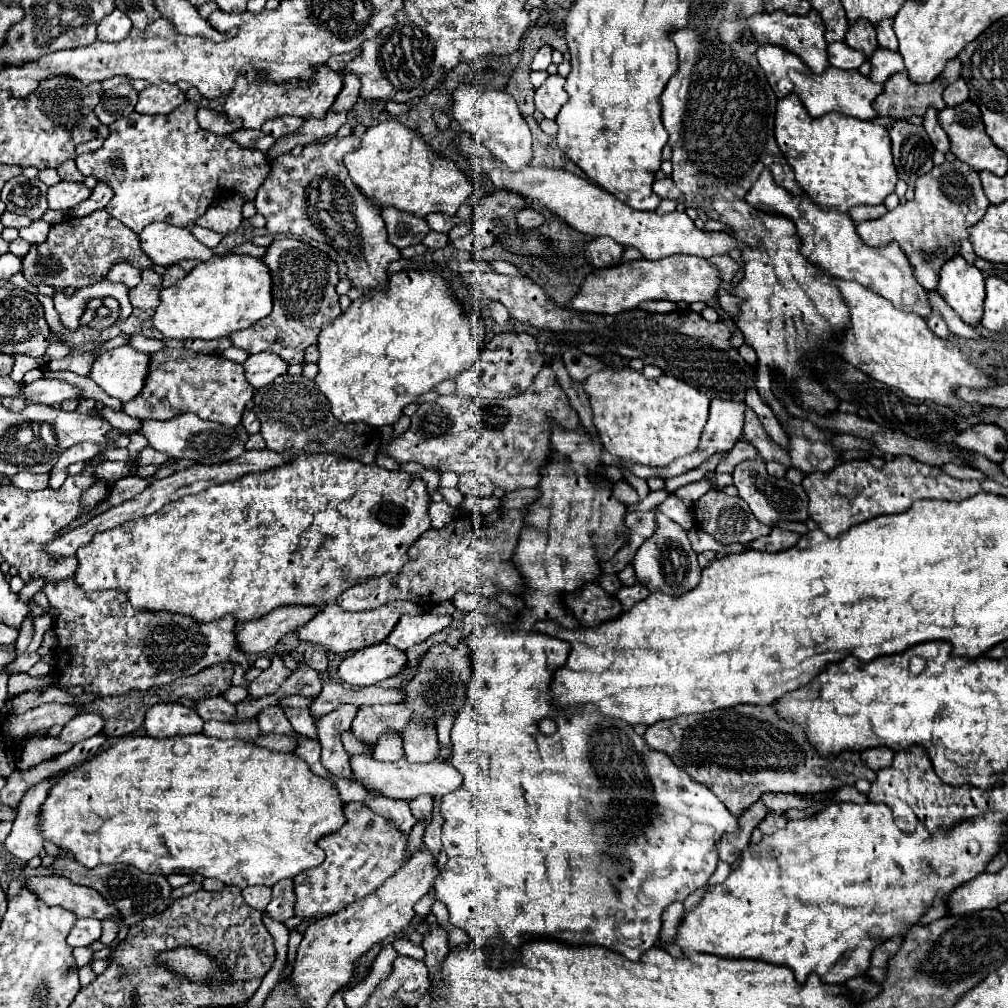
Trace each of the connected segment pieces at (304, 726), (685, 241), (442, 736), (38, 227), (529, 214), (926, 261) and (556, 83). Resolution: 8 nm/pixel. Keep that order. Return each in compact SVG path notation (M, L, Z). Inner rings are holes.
M286 708L284 712L286 712L286 718L290 720L290 724L294 726L296 732L300 732L304 736L316 738L316 734L314 734L314 718L310 716L308 708L302 708L302 710L298 710L298 708Z
M460 132L456 136L456 144L462 154L474 154L472 160L478 164L500 190L510 190L530 202L542 202L552 214L562 218L570 228L588 234L592 238L598 236L610 236L624 248L636 248L642 252L644 258L656 260L672 254L694 254L702 258L710 258L714 254L730 254L734 248L738 248L738 242L734 236L726 232L704 232L694 226L694 222L688 218L686 212L670 212L670 214L656 214L656 212L638 212L614 198L610 192L602 190L600 186L554 166L524 166L518 172L506 170L506 166L494 162L490 158L490 152L474 142L474 138L468 132Z
M446 714L446 718L442 718L442 722L438 722L438 726L436 726L438 742L440 742L442 748L450 748L450 746L452 746L452 742L450 742L452 722L454 722L454 716L452 716L452 714Z
M34 220L30 226L20 228L20 238L24 238L30 244L40 244L46 240L48 230L50 230L50 224L46 220Z
M530 206L516 212L516 224L520 228L526 228L526 230L538 228L538 226L542 226L542 222L544 222L544 216L540 212L536 212L534 208L530 208Z
M960 160L934 166L929 173L918 178L915 186L916 196L910 202L896 206L878 220L858 222L856 232L870 246L898 242L914 266L914 276L918 276L918 282L926 290L936 290L940 268L954 258L960 248L960 240L968 238L968 228L982 220L990 202L982 190L978 172Z
M558 74L548 76L548 80L540 88L536 88L534 104L548 120L554 120L556 114L560 112L560 106L566 102L568 102L568 94L564 90L564 78L560 78Z

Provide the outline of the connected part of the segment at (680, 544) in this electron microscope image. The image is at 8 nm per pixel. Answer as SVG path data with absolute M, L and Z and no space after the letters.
M658 506L652 512L656 514L656 532L652 534L652 538L648 538L638 548L634 562L632 562L636 576L638 576L638 582L644 584L650 592L662 590L670 596L686 594L688 590L692 590L700 582L702 568L696 562L696 552L692 550L686 532L676 522L672 522L668 516L664 516L658 510Z

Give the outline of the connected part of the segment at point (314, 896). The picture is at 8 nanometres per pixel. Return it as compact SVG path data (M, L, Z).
M362 802L344 804L344 814L344 826L318 840L318 846L326 852L324 862L316 868L304 870L294 878L294 914L298 918L336 914L348 904L374 894L374 890L378 890L384 880L390 878L406 862L408 834L404 834L390 818L374 814Z

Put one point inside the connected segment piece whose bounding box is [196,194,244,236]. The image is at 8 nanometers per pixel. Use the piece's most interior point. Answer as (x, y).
(228, 213)

